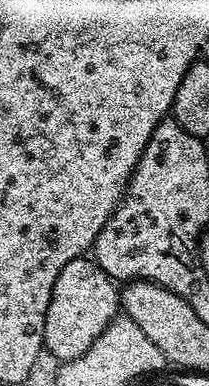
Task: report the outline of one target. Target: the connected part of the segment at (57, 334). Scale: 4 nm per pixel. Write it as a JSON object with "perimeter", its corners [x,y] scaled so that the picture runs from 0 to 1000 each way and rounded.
{"perimeter":[[[388,663],[311,681],[292,712],[273,712],[273,733],[234,775],[206,889],[220,912],[244,912],[282,940],[407,920],[407,909],[445,899],[483,858],[522,847],[579,801],[574,741],[531,731],[526,712],[464,679],[416,674],[411,663]]]}

